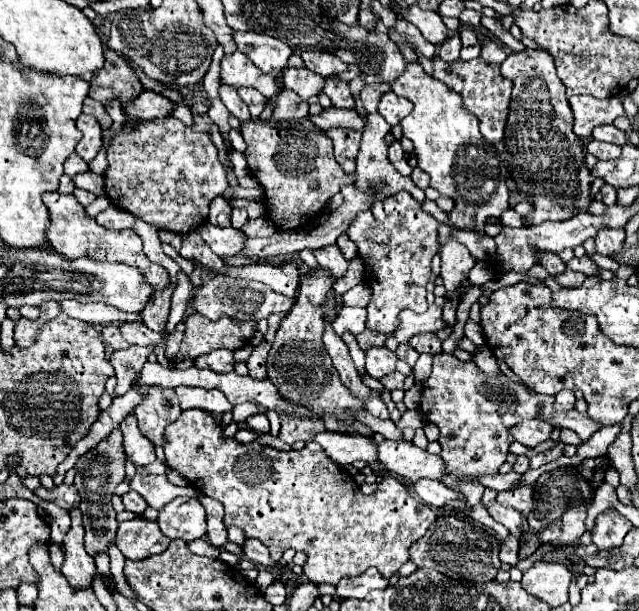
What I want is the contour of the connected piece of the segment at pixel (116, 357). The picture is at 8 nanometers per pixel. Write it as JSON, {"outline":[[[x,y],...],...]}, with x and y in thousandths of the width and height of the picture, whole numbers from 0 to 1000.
{"outline":[[[207,565],[194,574],[178,574],[175,584],[172,584],[172,594],[178,601],[178,614],[185,620],[182,627],[182,637],[178,637],[178,646],[175,650],[185,650],[185,646],[194,646],[203,633],[207,633],[207,617],[210,610],[219,610],[222,597],[228,594],[228,584],[238,578],[241,571],[232,568],[216,568],[216,565]]]}

